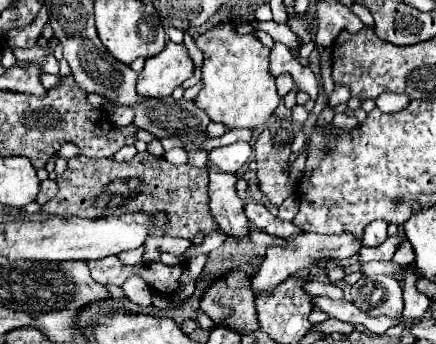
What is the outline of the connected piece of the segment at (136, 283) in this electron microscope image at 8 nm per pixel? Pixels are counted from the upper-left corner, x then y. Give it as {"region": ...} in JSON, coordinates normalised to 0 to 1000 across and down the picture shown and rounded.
{"region":[[[298,799],[284,828],[280,828],[280,846],[317,887],[330,887],[339,892],[344,887],[344,834],[335,828],[335,817],[326,817],[326,805],[317,799]]]}

